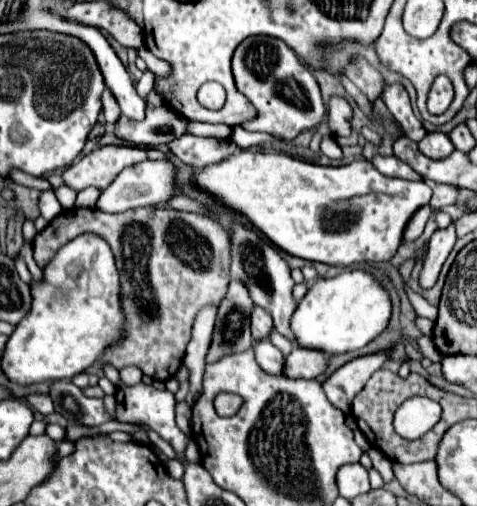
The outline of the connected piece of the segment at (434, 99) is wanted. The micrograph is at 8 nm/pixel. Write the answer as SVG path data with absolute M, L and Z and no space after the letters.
M438 76L428 94L428 110L432 114L442 114L450 106L452 96L454 96L454 90L452 90L450 80L446 76Z

